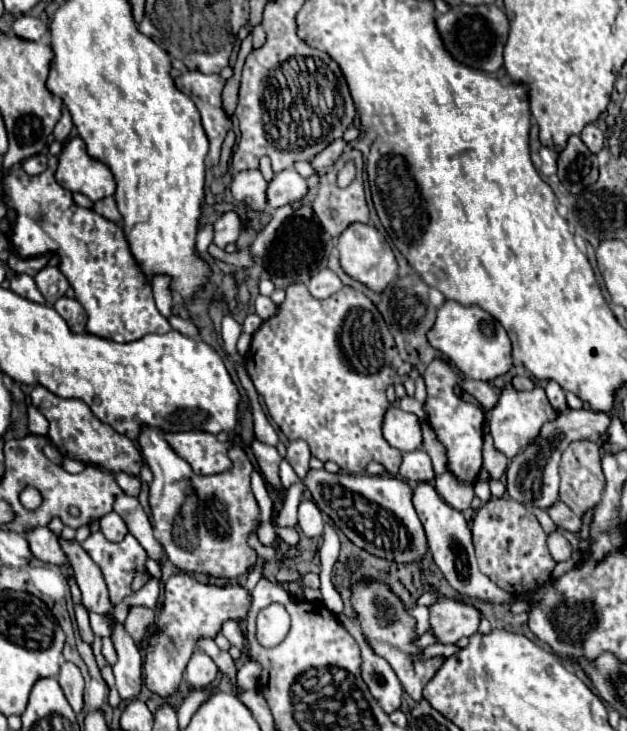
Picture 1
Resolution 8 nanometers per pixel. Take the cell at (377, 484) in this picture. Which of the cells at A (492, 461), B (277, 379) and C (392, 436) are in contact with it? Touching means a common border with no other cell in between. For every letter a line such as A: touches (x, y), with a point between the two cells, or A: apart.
A: apart
B: touches (353, 473)
C: apart

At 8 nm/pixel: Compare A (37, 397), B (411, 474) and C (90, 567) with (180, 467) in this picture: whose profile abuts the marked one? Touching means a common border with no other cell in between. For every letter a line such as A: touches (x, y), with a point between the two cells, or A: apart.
A: touches (140, 452)
B: apart
C: apart

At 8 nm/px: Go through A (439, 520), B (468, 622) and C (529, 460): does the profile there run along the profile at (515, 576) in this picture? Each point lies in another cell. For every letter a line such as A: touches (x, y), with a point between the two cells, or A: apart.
A: touches (479, 566)
B: apart
C: touches (518, 501)

